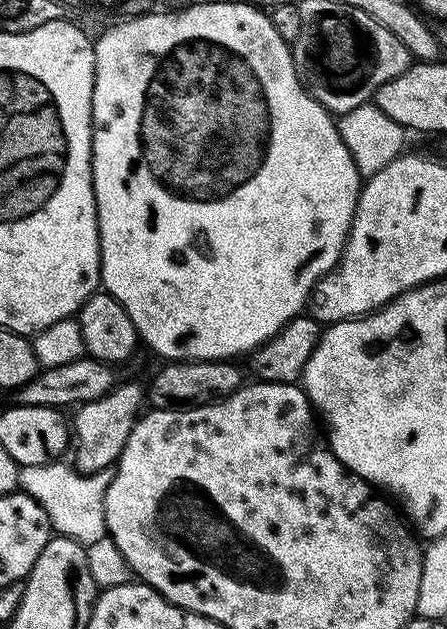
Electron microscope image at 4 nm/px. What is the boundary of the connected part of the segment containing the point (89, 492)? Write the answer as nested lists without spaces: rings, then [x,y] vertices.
[[[69,462],[24,466],[19,474],[19,488],[35,498],[35,502],[39,502],[43,510],[47,510],[47,518],[58,535],[70,537],[88,546],[108,535],[105,498],[107,486],[115,472],[116,469],[112,467],[104,468],[95,475],[83,475]]]

